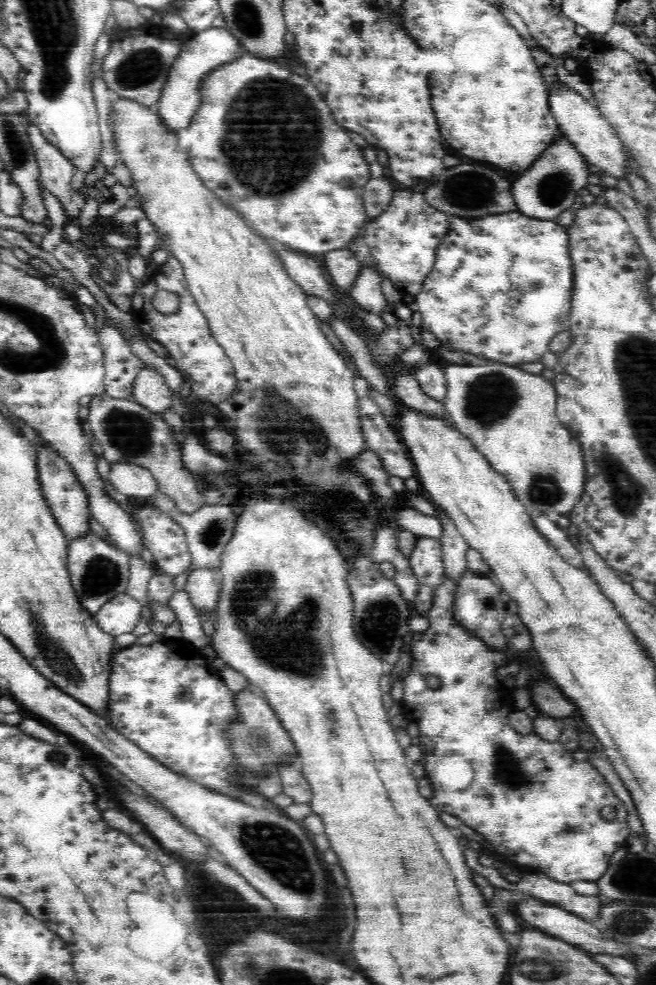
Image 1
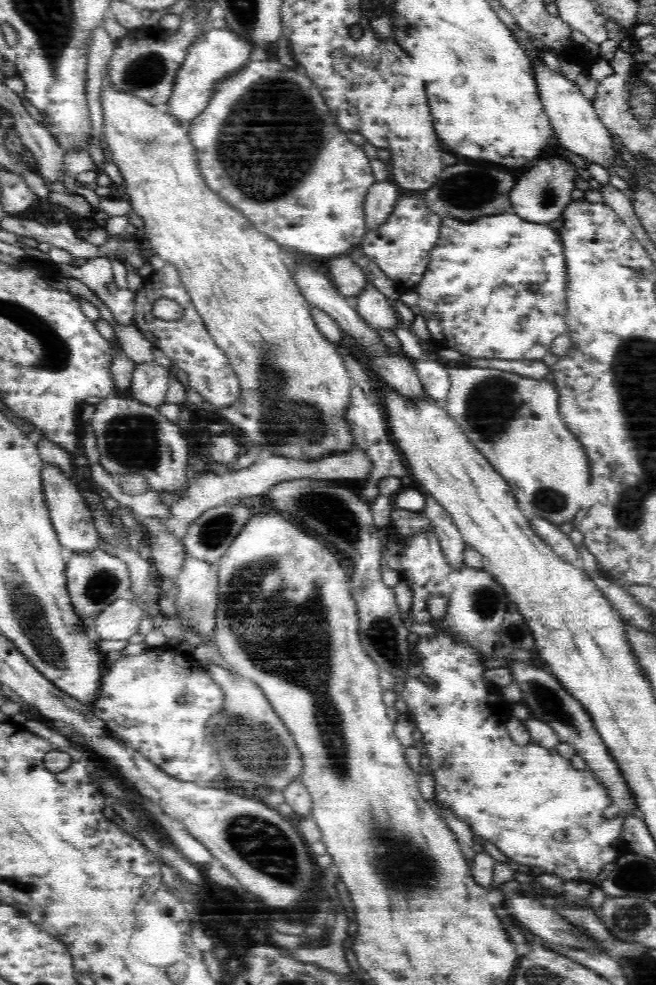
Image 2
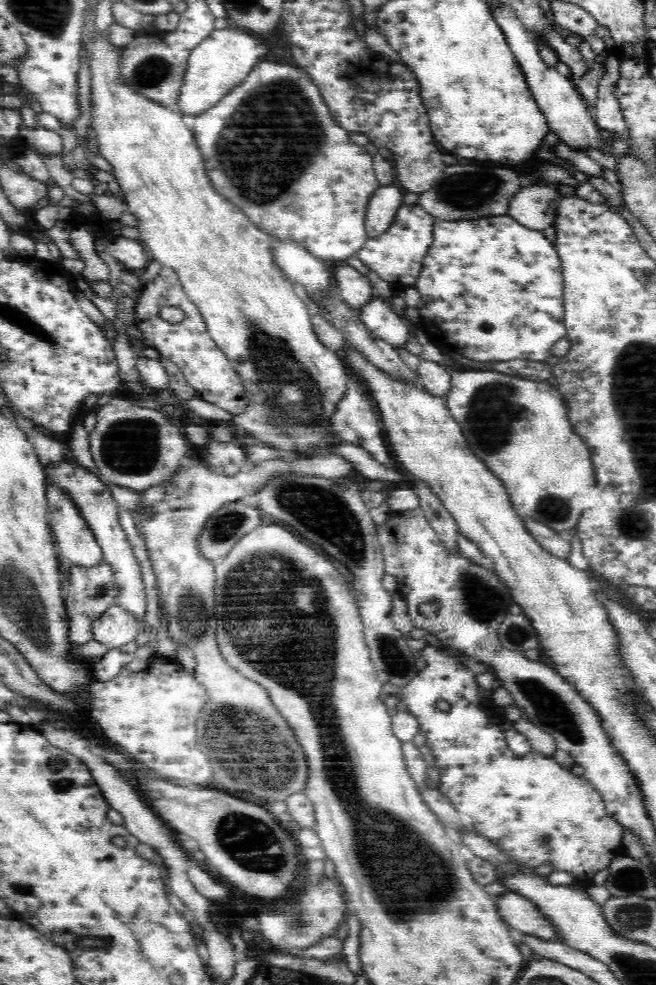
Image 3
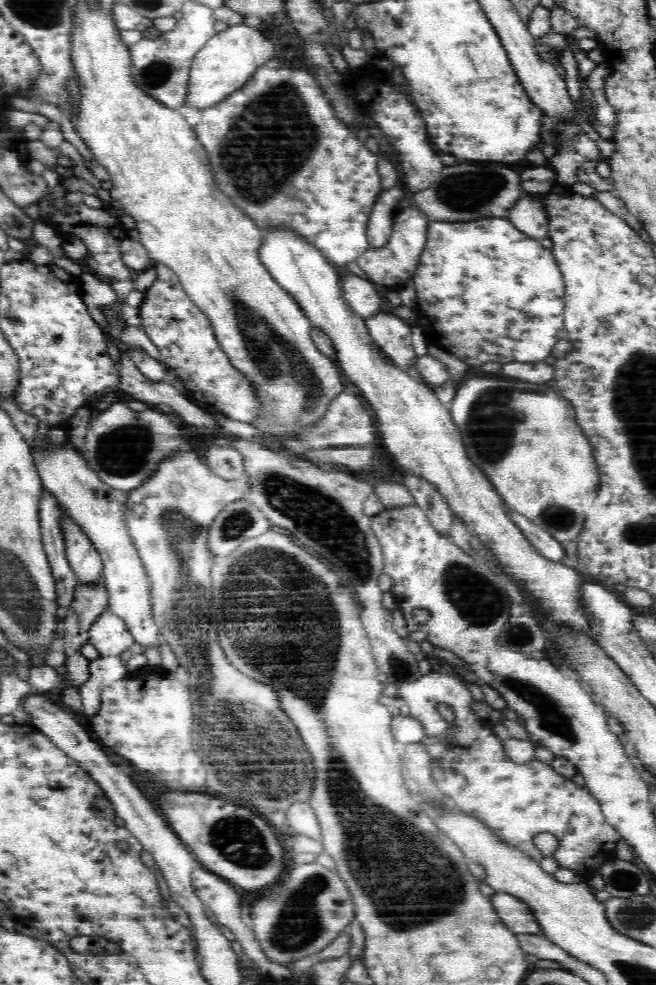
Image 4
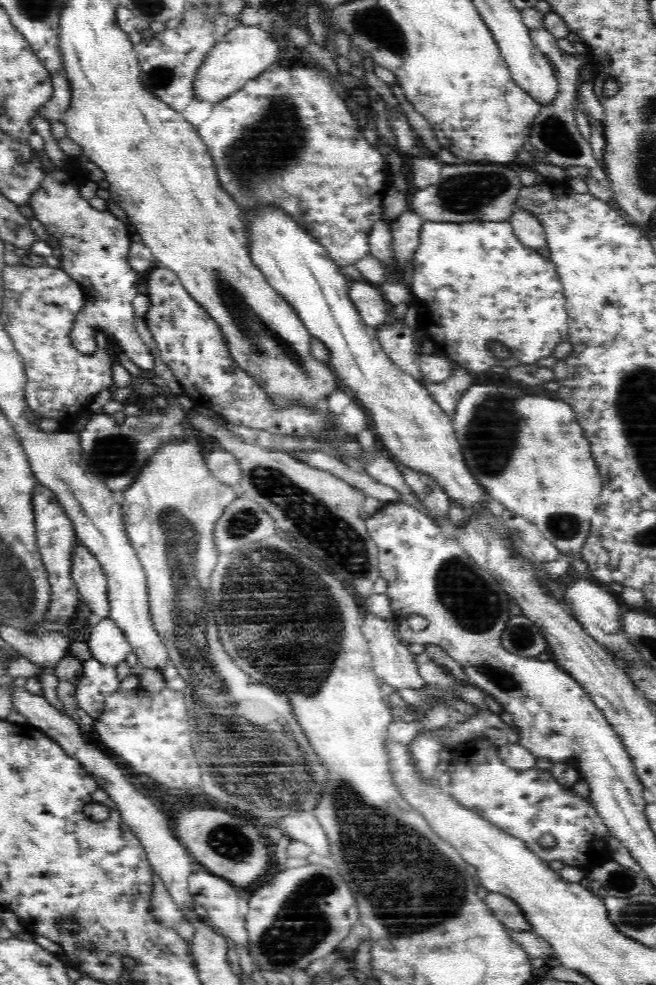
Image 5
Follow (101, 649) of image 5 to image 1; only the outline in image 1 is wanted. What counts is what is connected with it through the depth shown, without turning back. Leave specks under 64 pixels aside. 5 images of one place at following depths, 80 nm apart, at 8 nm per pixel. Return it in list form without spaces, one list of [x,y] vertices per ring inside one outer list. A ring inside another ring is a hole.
[[[127,593],[114,596],[110,602],[96,612],[94,619],[104,632],[112,636],[128,634],[140,620],[142,605]]]

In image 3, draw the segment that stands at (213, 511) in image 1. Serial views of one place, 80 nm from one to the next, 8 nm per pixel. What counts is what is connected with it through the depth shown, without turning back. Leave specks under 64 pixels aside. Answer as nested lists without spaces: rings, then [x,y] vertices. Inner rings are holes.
[[[240,501],[222,505],[206,520],[199,534],[198,551],[209,561],[221,560],[247,533],[262,524],[264,514],[256,506],[246,506]]]

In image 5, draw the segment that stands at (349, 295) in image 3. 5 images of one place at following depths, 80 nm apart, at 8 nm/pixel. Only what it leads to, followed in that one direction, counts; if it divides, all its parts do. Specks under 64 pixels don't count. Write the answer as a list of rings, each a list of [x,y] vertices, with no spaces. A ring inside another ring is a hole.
[[[356,281],[350,285],[348,295],[362,320],[373,329],[386,323],[386,300],[378,287],[368,281]]]

